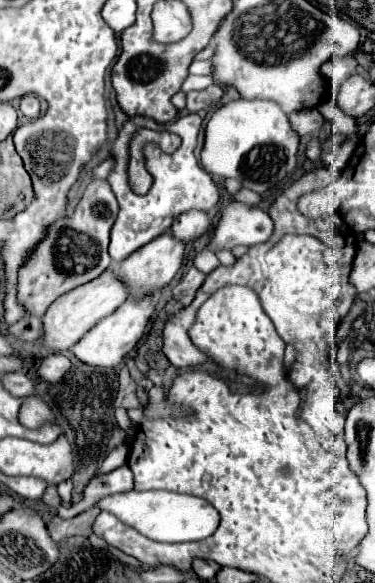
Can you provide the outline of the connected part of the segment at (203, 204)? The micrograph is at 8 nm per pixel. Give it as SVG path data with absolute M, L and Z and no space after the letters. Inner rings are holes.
M185 114L179 120L179 136L181 136L181 146L171 154L163 154L155 146L145 148L147 156L147 168L153 174L153 186L147 194L137 196L129 182L127 182L127 166L129 166L129 142L131 136L135 134L135 126L127 126L119 132L119 138L113 142L113 158L115 158L115 168L113 174L109 176L109 184L117 196L119 202L119 216L111 228L111 244L109 244L109 256L113 262L125 260L129 254L151 242L153 238L161 236L167 232L173 224L173 218L187 212L187 210L209 210L217 204L219 192L217 186L213 184L211 176L205 172L205 168L199 164L195 158L193 150L197 146L197 134L201 128L201 118L199 114Z

